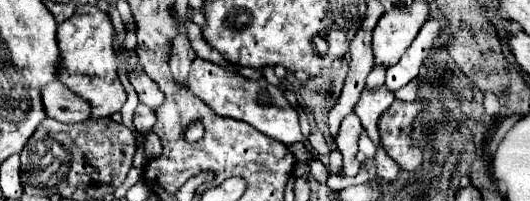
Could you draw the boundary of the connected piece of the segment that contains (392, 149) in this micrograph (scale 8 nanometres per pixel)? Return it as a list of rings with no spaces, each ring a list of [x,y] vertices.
[[[395,101],[379,119],[379,135],[381,143],[387,149],[389,157],[407,171],[417,171],[423,163],[421,149],[413,147],[409,141],[411,123],[415,115],[421,111],[421,103],[401,103]]]

